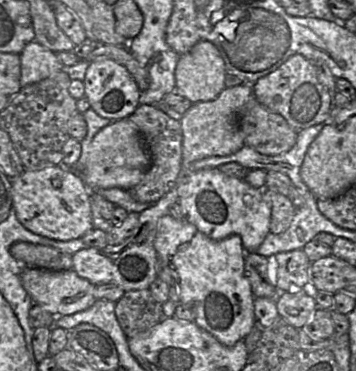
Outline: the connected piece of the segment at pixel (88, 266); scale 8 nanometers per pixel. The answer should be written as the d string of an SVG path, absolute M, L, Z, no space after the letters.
M179 176L176 184L166 195L139 214L139 223L133 230L132 236L122 243L115 246L107 245L104 248L84 248L74 253L72 269L93 285L115 283L125 292L149 288L150 284L158 277L156 272L158 255L154 248L157 224L161 217L168 214L169 207L178 203L178 186Z

